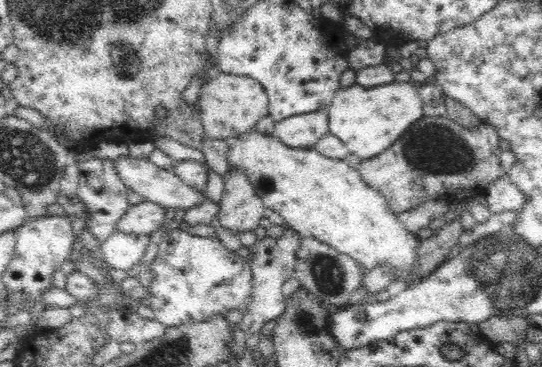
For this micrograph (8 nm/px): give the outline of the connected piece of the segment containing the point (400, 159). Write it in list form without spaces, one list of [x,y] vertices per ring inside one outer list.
[[[423,114],[387,151],[362,160],[357,168],[365,183],[379,191],[391,211],[399,214],[424,201],[456,195],[460,190],[479,192],[493,181],[509,176],[509,170],[499,160],[502,152],[499,139],[493,125],[485,122],[479,127],[465,128],[447,114],[435,117]]]

